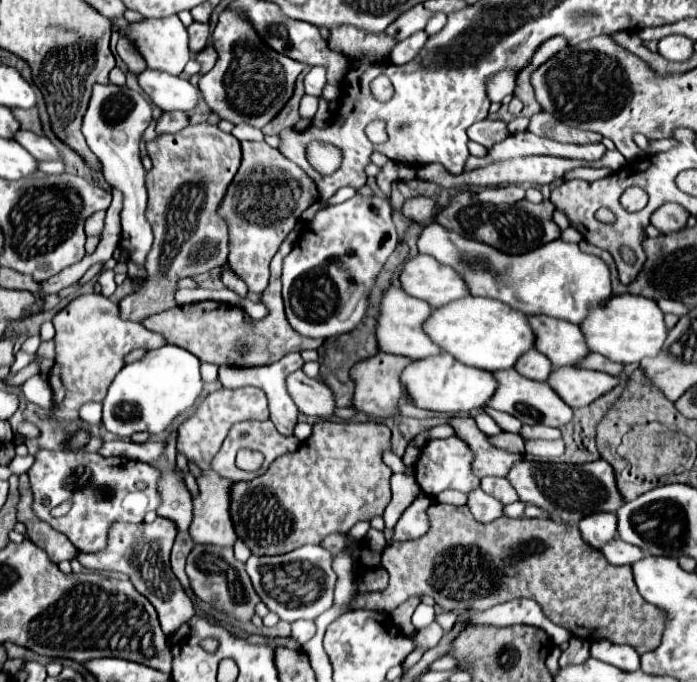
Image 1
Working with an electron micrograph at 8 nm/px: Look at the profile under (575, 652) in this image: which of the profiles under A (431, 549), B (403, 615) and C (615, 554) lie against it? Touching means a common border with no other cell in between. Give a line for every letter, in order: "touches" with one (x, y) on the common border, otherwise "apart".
A: touches (582, 638)
B: apart
C: apart

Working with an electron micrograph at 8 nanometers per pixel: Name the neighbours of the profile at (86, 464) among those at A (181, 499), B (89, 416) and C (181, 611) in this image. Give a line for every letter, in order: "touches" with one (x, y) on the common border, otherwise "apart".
A: touches (158, 484)
B: apart
C: touches (109, 535)

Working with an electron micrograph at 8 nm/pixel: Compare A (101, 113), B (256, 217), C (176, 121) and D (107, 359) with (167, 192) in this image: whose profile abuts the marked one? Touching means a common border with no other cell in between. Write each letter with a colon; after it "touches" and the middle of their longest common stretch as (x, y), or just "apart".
A: touches (147, 218)
B: touches (223, 201)
C: touches (176, 132)
D: touches (124, 318)

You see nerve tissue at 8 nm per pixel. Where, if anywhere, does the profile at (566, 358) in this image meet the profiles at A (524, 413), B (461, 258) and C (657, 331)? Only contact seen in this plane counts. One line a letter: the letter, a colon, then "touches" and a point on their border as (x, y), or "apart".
A: apart
B: touches (555, 318)
C: touches (584, 337)

